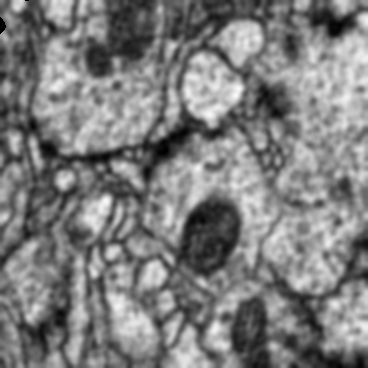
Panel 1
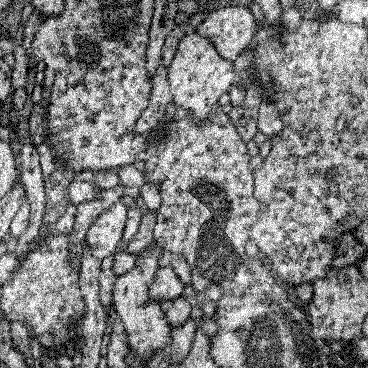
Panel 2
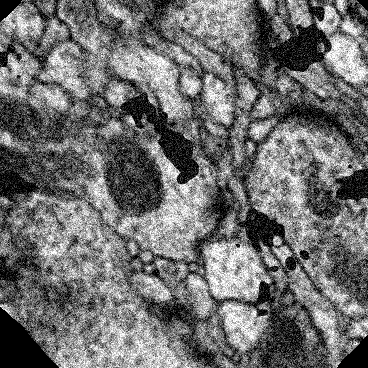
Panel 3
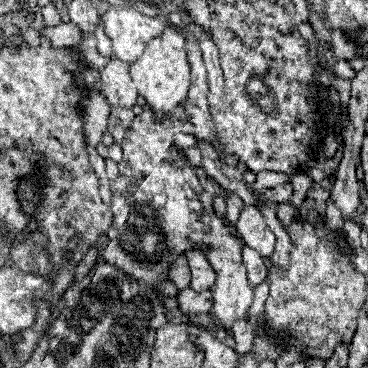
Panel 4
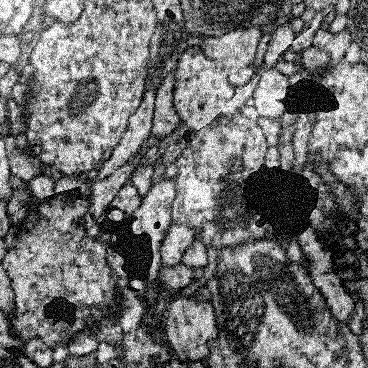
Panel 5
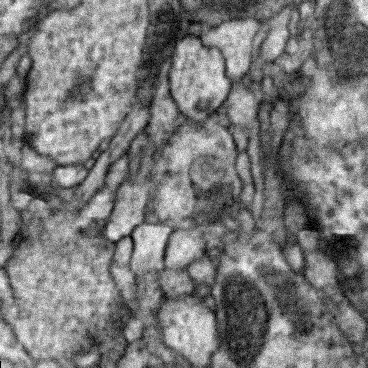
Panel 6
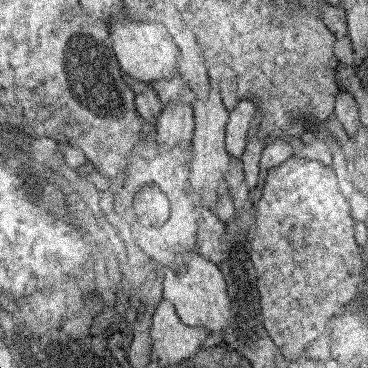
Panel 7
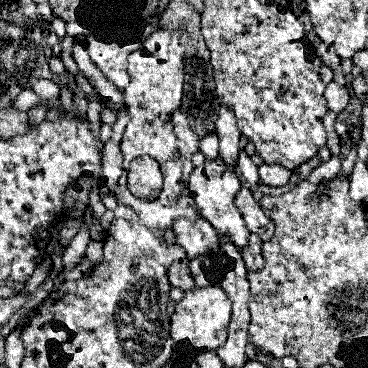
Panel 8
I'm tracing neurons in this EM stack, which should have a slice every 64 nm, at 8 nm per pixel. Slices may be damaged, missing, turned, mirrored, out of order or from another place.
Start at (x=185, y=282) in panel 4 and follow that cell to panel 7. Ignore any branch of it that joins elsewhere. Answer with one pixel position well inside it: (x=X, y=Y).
(x=149, y=108)

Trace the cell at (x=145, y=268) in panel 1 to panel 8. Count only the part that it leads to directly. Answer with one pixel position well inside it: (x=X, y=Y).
(x=198, y=238)

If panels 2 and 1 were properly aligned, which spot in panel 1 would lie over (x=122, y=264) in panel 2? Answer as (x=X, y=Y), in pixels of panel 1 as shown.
(x=110, y=252)

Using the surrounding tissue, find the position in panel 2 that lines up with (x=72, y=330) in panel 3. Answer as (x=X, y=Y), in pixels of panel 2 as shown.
(x=355, y=152)

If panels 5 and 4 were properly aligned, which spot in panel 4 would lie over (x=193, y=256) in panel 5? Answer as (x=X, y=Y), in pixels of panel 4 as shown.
(x=179, y=277)

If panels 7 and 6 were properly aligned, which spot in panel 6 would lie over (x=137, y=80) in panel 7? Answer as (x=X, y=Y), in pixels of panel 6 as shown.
(x=203, y=300)

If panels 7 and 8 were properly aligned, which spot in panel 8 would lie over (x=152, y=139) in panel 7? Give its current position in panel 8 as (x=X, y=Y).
(x=171, y=238)

